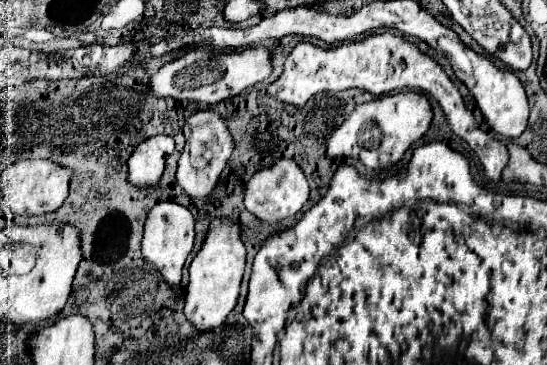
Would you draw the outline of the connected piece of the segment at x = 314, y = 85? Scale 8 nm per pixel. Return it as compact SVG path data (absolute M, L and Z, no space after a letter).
M375 32L369 34L365 40L341 44L335 48L321 48L311 42L299 42L285 60L283 74L269 86L269 94L285 104L303 106L313 94L347 88L363 88L375 96L389 94L395 90L419 90L433 96L441 104L451 130L461 136L481 158L485 174L491 180L501 178L501 172L509 160L507 146L499 140L493 140L487 132L479 128L477 120L473 118L473 112L467 110L459 88L451 82L443 66L439 66L433 58L423 54L415 44L407 42L403 36L391 32Z

